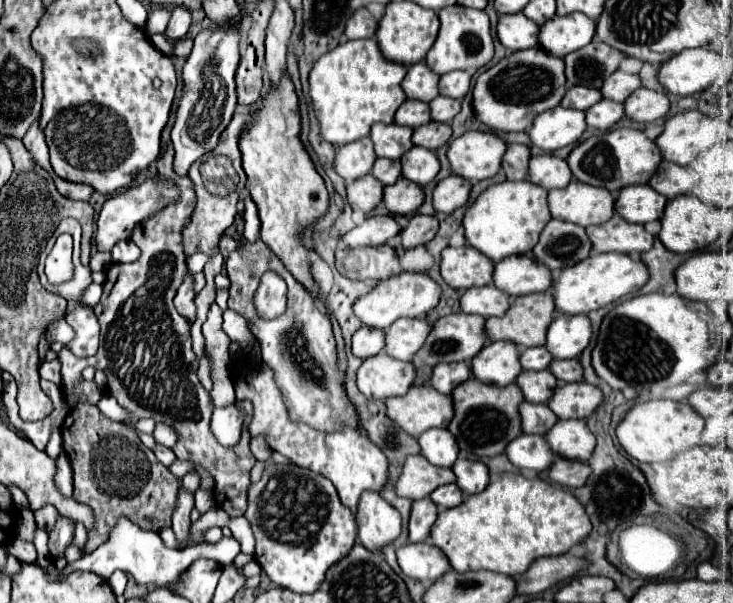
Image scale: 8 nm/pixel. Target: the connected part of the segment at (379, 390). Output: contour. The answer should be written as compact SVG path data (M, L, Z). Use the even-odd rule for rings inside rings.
M386 351L366 359L358 369L358 389L368 399L406 395L416 379L416 367L390 357Z

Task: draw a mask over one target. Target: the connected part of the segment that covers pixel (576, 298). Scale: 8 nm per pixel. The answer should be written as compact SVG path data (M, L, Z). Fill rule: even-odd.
M592 253L586 261L580 261L578 265L566 267L560 273L560 279L554 283L554 301L556 309L560 313L578 315L578 313L590 313L594 309L606 307L624 295L636 293L646 285L650 279L648 267L638 259L632 259L630 255L622 253Z

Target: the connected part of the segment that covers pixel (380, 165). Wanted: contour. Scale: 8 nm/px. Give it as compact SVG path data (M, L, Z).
M376 159L372 175L382 181L384 185L394 185L398 177L402 175L402 165L400 161L390 161L390 159Z

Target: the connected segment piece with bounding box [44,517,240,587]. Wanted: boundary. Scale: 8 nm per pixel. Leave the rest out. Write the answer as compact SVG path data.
M118 517L118 521L116 521L116 525L112 527L112 531L110 531L110 535L108 535L108 541L104 541L104 545L100 545L96 551L92 551L92 553L88 553L88 555L82 555L78 561L74 561L74 563L68 563L64 569L56 569L54 567L54 563L50 563L50 567L46 567L44 569L44 573L46 573L46 577L48 577L48 581L62 581L62 579L66 579L70 573L74 573L74 571L90 571L90 573L96 573L96 575L100 575L102 579L108 579L116 569L120 569L120 571L126 571L126 573L130 573L134 579L136 579L136 583L140 583L140 585L148 585L148 587L166 587L166 585L170 585L170 583L174 583L178 577L180 577L180 573L184 573L196 559L200 559L200 557L206 557L206 559L214 559L214 561L218 561L220 565L228 565L228 563L232 563L234 561L234 557L240 553L240 545L238 545L238 541L234 539L234 537L224 537L222 541L218 541L218 543L203 543L197 545L190 545L186 547L186 549L168 549L164 543L162 543L162 539L160 539L160 535L158 533L154 533L154 531L144 531L144 529L140 529L136 523L132 523L130 519L126 519L126 517Z

